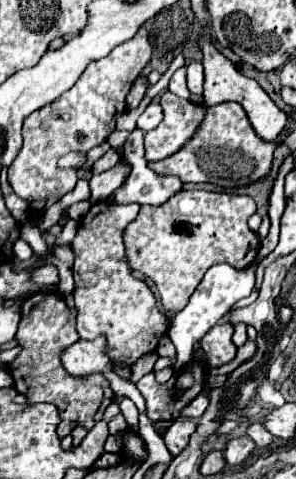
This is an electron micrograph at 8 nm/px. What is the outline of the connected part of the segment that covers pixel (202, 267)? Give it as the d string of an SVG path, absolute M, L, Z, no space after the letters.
M202 189L180 191L158 207L142 205L138 217L124 231L128 265L156 283L166 311L178 313L188 305L192 291L212 265L228 263L242 269L258 257L260 239L246 223L254 213L256 203L250 195Z

